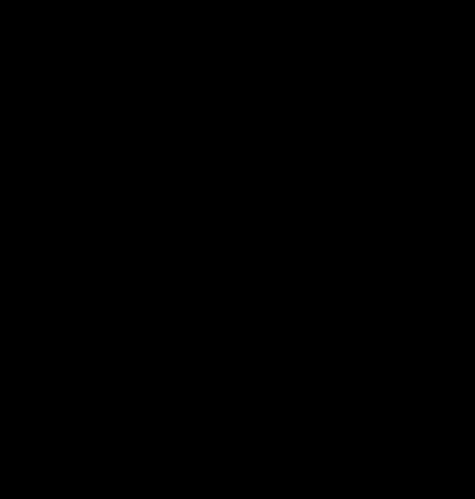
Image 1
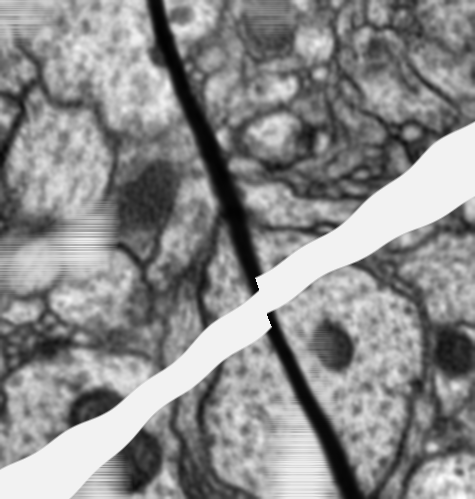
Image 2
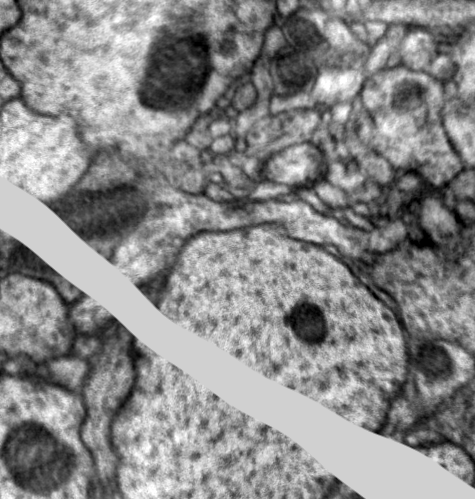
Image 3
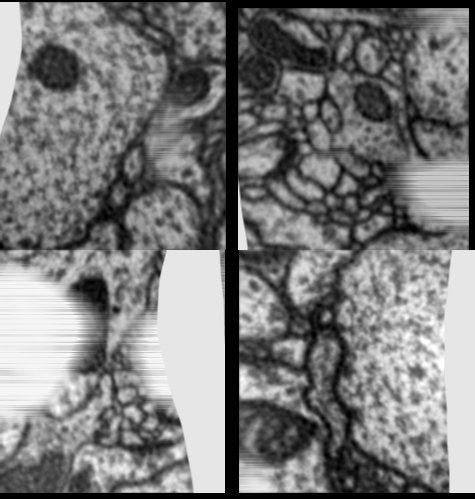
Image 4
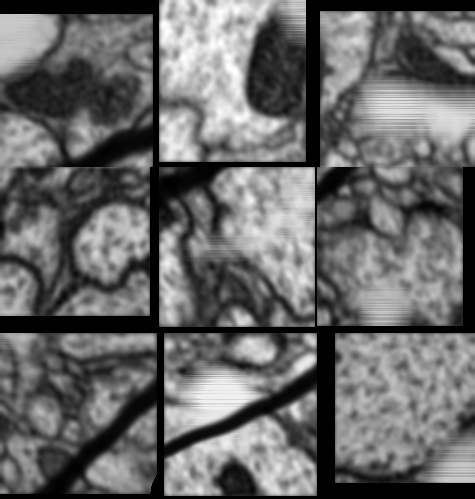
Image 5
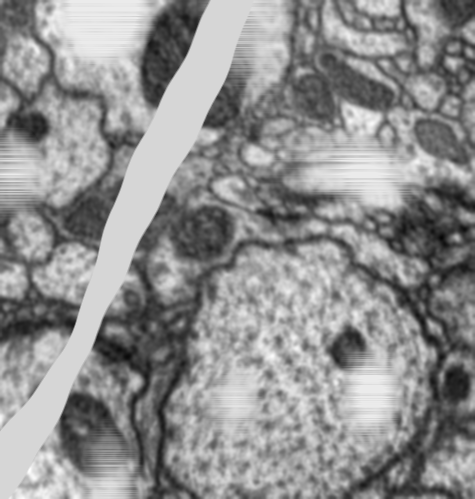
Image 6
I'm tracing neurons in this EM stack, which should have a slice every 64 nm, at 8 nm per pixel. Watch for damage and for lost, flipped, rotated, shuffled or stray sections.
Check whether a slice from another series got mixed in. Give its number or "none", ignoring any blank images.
none

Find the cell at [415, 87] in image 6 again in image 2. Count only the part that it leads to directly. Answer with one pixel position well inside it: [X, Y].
[380, 6]

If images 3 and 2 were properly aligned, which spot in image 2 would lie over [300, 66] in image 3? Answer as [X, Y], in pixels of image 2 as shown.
[273, 31]

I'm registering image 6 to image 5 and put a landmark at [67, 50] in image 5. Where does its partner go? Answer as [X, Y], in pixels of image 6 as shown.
[115, 175]

